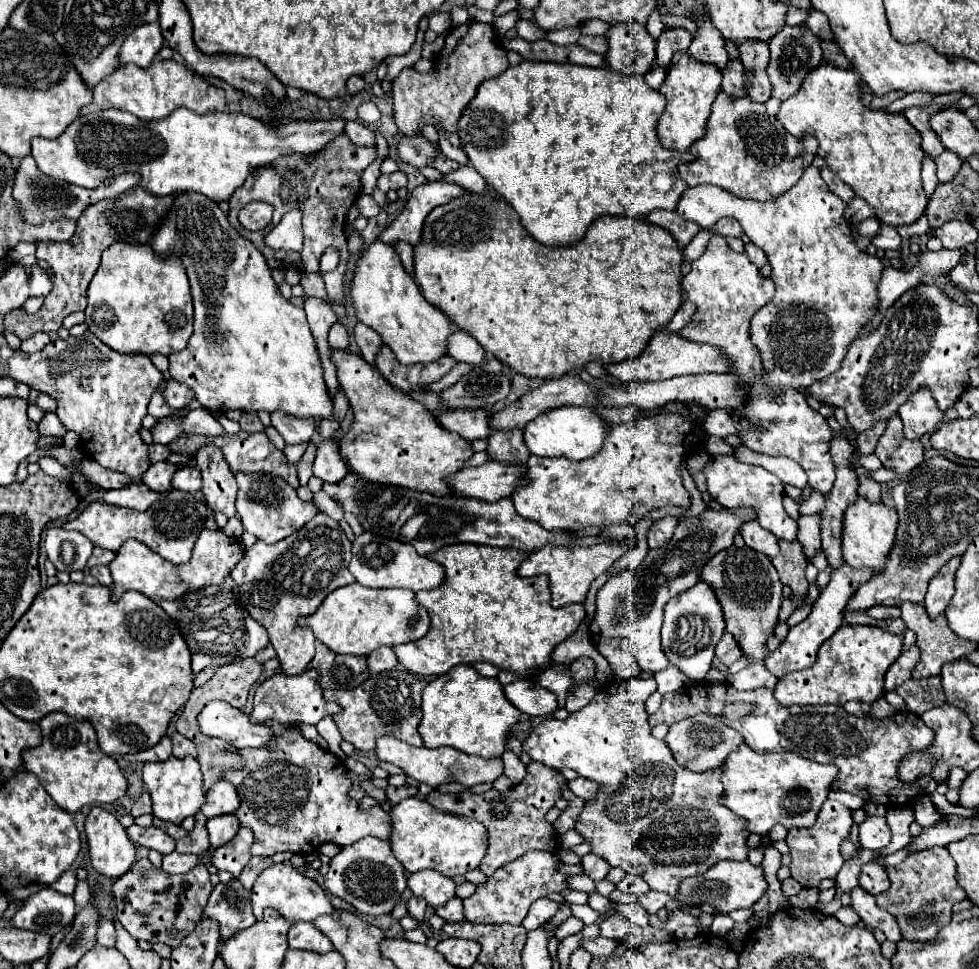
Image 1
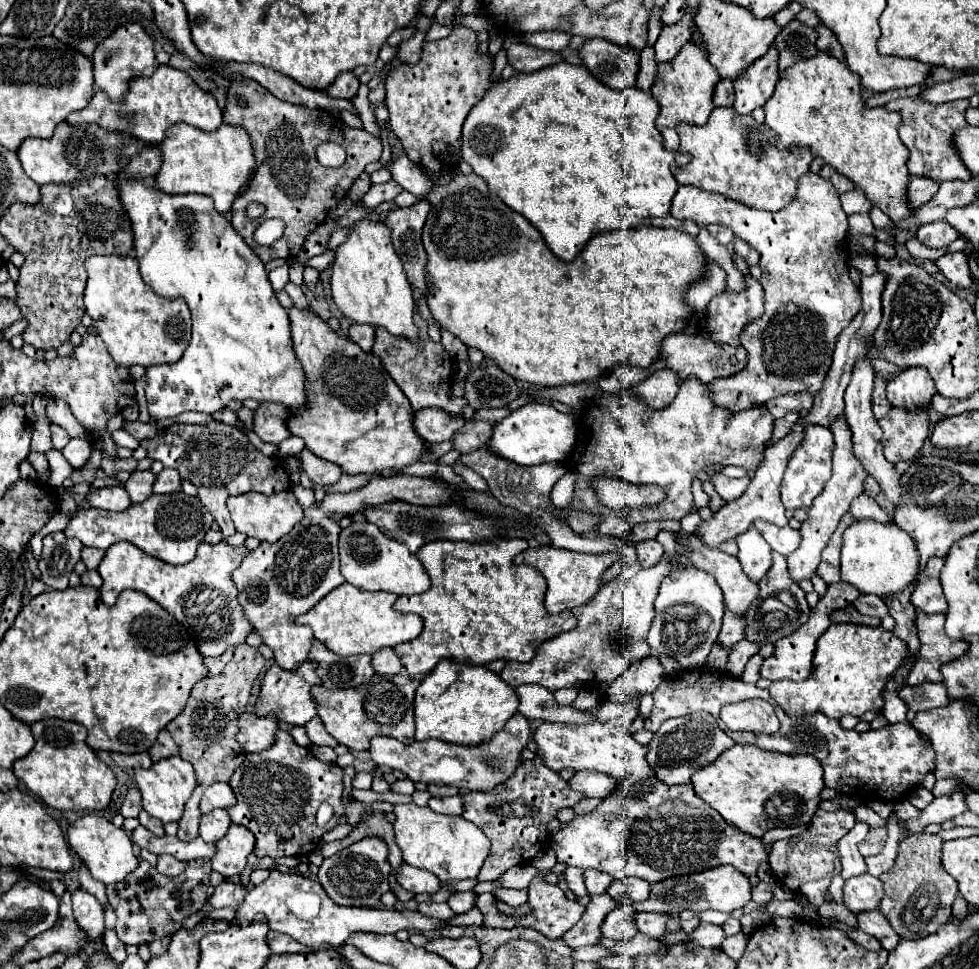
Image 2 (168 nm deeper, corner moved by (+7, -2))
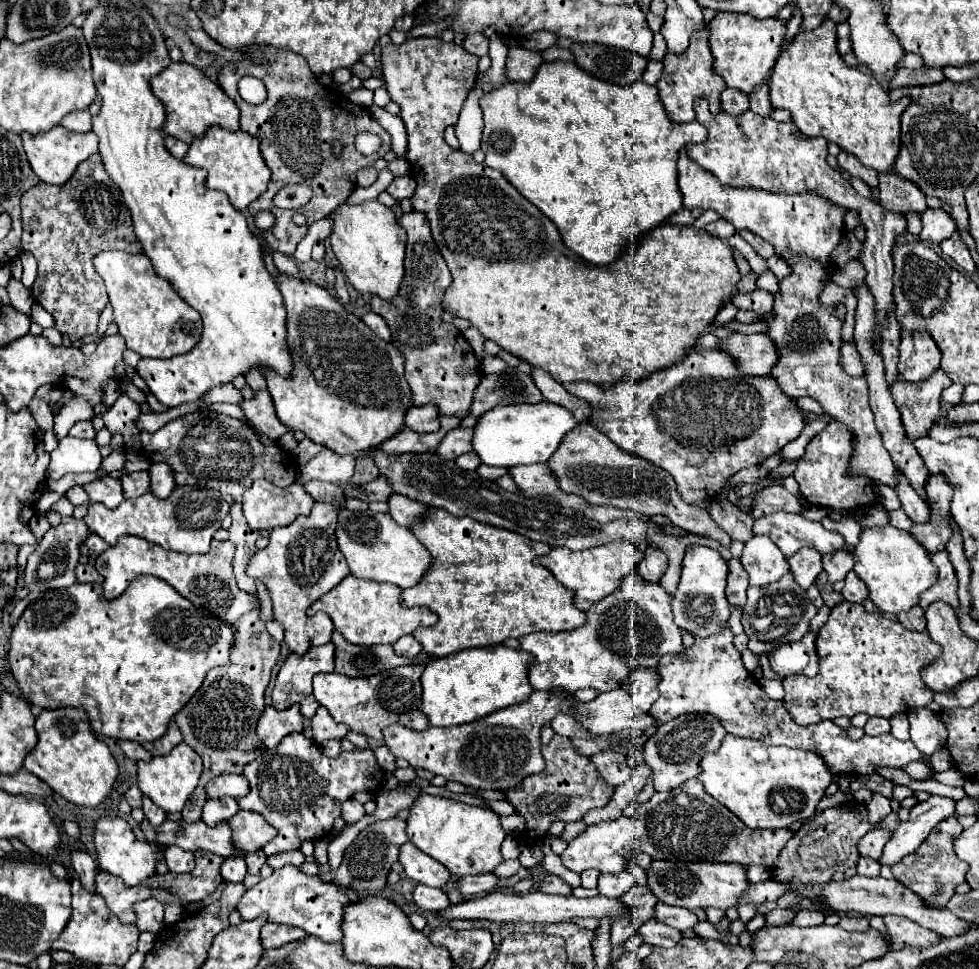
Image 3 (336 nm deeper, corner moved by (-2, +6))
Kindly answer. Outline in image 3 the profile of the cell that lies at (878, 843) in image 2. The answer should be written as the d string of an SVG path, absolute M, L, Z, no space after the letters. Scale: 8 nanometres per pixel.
M882 827L880 829L872 829L858 843L860 855L872 857L872 859L880 859L882 857L882 849L890 841L890 837L892 837L892 831L888 831L888 829L882 829Z

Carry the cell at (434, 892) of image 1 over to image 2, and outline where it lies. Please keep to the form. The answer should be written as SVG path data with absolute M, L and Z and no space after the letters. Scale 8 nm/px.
M401 863L401 867L393 871L393 875L397 877L399 885L411 893L437 893L441 887L441 881L431 871L411 867L407 863Z

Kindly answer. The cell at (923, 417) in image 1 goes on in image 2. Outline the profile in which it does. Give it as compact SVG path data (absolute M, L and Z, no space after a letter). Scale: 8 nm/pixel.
M923 367L905 369L905 373L899 373L887 383L889 403L911 411L927 407L935 393L937 391L931 381L931 375Z

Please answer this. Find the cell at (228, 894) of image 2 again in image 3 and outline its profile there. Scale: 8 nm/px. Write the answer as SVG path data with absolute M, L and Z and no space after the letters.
M228 857L222 865L222 877L224 881L230 881L230 883L242 883L244 877L248 875L246 871L246 863L242 857Z

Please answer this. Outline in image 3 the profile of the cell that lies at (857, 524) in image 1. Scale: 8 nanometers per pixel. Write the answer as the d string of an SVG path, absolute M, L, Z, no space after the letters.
M892 525L862 529L860 543L854 549L854 571L866 583L870 599L884 615L898 615L918 605L920 593L930 589L938 579L926 547L912 533Z

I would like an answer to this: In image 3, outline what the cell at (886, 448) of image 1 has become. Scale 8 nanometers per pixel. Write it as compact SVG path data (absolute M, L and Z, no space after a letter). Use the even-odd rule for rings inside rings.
M938 369L934 377L930 377L928 381L920 381L920 385L900 379L892 385L892 397L900 411L906 437L910 441L928 435L934 419L938 417L940 393L950 383L952 381L948 381L948 375L944 375L942 369ZM924 405L930 405L930 409Z

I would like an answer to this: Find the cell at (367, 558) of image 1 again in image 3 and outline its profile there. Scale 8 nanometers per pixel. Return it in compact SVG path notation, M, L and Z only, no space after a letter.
M340 511L340 521L336 527L338 547L344 553L350 573L360 579L394 583L402 589L408 589L420 583L420 579L432 567L432 555L428 549L414 537L410 529L400 527L388 513L372 511Z

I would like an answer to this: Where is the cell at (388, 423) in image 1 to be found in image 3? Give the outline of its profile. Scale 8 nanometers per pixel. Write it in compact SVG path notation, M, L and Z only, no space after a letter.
M286 275L278 277L278 289L288 311L288 349L294 359L292 381L270 371L264 373L278 419L284 421L284 425L292 431L298 429L314 443L320 443L326 449L342 455L358 455L360 451L374 449L406 429L404 415L408 407L412 407L412 391L404 379L404 355L400 355L392 343L376 337L326 289Z

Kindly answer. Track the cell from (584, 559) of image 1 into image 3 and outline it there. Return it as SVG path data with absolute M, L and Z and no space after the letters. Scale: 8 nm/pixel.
M614 541L600 547L592 547L588 551L570 551L566 547L552 547L550 553L538 557L536 563L552 571L552 575L560 585L564 585L566 589L572 589L574 605L586 611L592 603L616 591L620 585L620 579L626 577L636 567L640 557L642 557L640 551L630 541Z

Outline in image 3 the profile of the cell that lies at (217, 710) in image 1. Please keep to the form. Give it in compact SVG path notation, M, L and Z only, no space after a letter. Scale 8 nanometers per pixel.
M268 705L258 719L256 733L266 747L274 749L286 735L302 731L302 721L304 717L300 715L300 705L292 705L284 711L278 711Z

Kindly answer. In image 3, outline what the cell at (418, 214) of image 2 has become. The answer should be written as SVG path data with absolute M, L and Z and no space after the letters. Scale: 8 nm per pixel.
M422 211L404 213L398 223L408 233L406 245L406 275L396 301L382 301L372 297L370 307L384 317L392 331L392 343L406 359L406 381L412 389L414 405L438 405L442 415L464 419L470 413L472 393L480 383L480 377L466 377L468 371L480 371L476 355L462 333L440 319L444 291L452 283L452 275L440 255L432 235L430 223Z

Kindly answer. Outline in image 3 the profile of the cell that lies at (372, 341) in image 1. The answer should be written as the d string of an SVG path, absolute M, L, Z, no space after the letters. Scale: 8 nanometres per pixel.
M366 313L364 317L362 317L362 321L372 329L372 333L376 333L380 339L386 339L386 341L390 341L390 329L388 329L388 325L386 325L386 321L380 317L380 315L376 315L376 313Z

